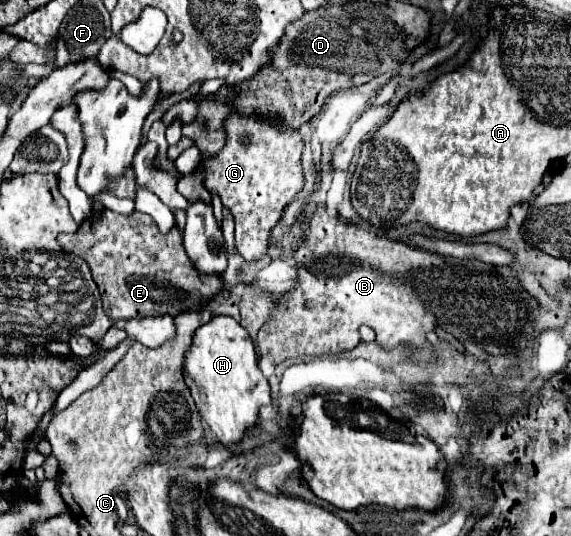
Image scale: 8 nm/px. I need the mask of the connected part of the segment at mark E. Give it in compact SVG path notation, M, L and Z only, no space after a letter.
M110 210L104 212L92 212L74 234L60 234L58 238L60 248L64 252L72 252L80 258L84 258L90 266L92 278L98 284L104 312L110 320L130 320L130 318L144 318L144 316L156 316L156 314L170 314L176 316L184 310L192 310L196 306L202 306L210 302L222 288L222 280L218 274L200 274L186 256L184 244L182 244L182 232L178 226L174 226L168 234L160 234L156 222L148 218L146 214L140 214L134 210L130 216L122 216Z

